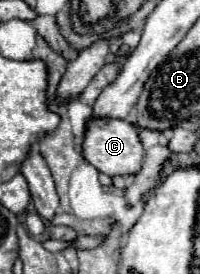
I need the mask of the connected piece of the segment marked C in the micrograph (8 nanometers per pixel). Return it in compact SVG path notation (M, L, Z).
M89 118L83 132L81 152L89 164L93 164L99 172L107 176L137 174L141 170L141 162L145 154L135 128L129 122L117 118Z

